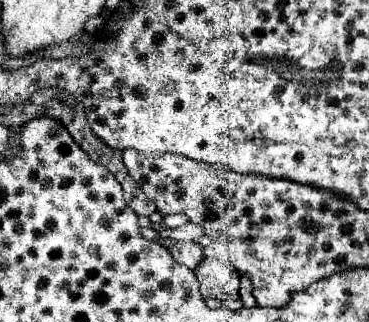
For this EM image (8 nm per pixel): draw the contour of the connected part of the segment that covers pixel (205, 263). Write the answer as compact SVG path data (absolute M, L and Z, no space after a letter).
M204 258L194 274L200 282L200 294L204 298L216 298L220 302L240 300L240 274L228 262L218 258Z

